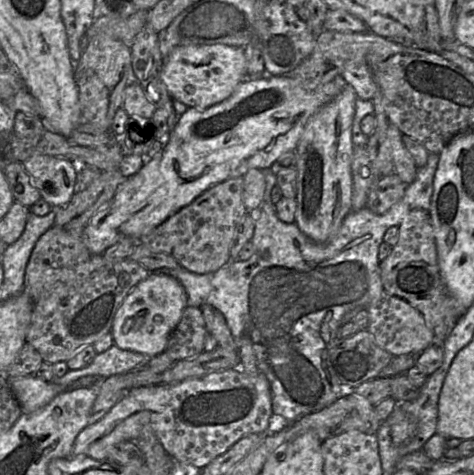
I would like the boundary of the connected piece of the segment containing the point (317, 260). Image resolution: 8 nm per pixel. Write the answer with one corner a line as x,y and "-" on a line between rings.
429,153
426,165
417,168
416,178
411,184
406,186
405,193
402,199
399,200
395,205
393,205
386,213
381,215
375,214
367,206
358,211
350,211
349,214
343,220
337,233
334,236
332,236
328,241
323,243
318,243
308,238
300,231
295,222
290,224
285,223
277,217
276,206
272,203
271,200
272,189
274,188
274,186
277,185
277,176
271,171
270,168
261,169
265,176
266,188
264,198
259,207
259,218
255,223
254,234
250,241
253,246
253,254
249,259
245,261
229,261
220,269
206,274
193,273
181,266
174,269
162,268
152,273
164,274
173,277
178,282
180,282
187,294
187,307
201,307
204,304
209,304
216,308
218,311
220,311
226,320
226,323
232,333
233,339
236,342
237,351
237,341
243,336
249,337
249,339
252,342
253,350
255,353
257,367
259,371
265,375
270,385
272,411
274,415
277,415
274,416
274,419
277,419
278,423
286,425
303,416
321,411
322,409
336,402
338,399
346,395
349,395
353,392
352,390
355,387
346,387
345,385
340,383
336,376
334,368
331,364
332,343
339,338
341,320
345,313
358,306
365,306
368,310
368,306
372,302
376,302
380,298
380,295
384,293
380,277
380,261
378,259
379,246
383,242
383,237
387,229
392,226
398,227
410,211
414,209
423,209
429,212
431,206
431,198
433,194
433,180
437,170
438,162
439,155

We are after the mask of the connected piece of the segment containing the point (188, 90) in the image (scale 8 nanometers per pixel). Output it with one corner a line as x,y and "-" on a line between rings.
225,44
178,46
170,53
161,72
172,99
200,110
227,99
246,76
244,48

